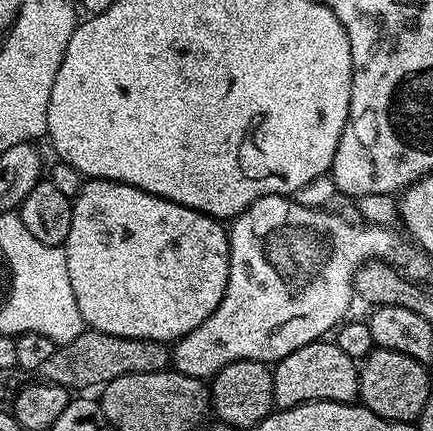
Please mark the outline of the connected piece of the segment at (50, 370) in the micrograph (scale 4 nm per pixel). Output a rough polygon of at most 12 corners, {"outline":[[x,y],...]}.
{"outline":[[86,329],[40,367],[45,383],[84,393],[169,366],[149,339]]}

